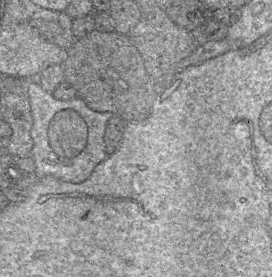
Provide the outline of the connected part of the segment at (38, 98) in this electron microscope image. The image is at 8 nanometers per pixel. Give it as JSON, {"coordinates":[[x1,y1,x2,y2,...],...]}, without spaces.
{"coordinates":[[40,74,23,79,33,116,33,148,30,155,35,163,37,179,51,175,66,182,83,182,108,156,104,134,107,121,114,115,109,112,96,112,78,97,58,100,52,93,45,91,39,82]]}

